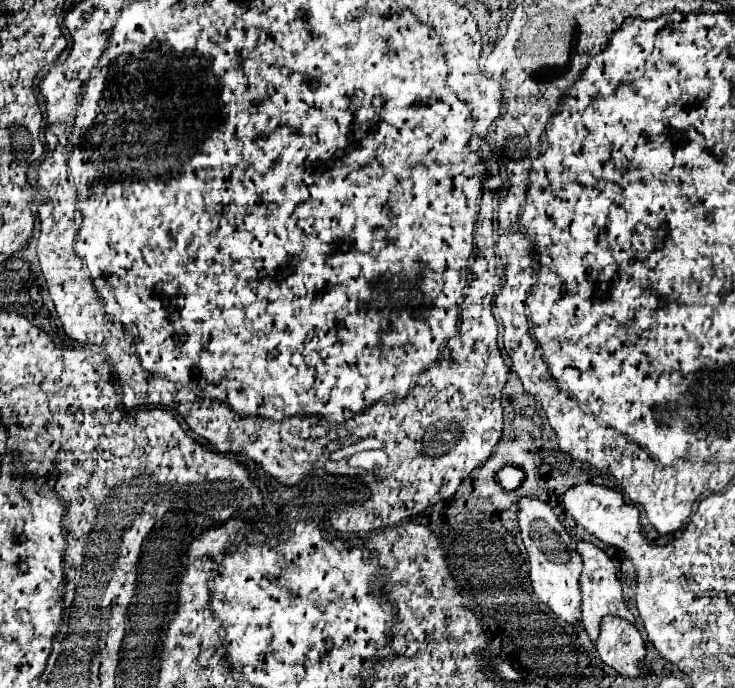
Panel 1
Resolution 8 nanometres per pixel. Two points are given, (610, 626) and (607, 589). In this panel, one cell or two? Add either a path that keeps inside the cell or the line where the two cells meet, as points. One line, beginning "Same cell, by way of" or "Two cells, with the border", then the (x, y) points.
Two cells, with the border (594, 641), (598, 638), (601, 620), (607, 614), (612, 614), (634, 623)

